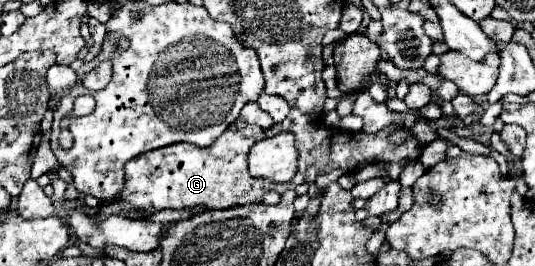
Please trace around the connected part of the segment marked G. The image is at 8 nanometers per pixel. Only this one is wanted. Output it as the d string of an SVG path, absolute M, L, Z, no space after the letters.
M247 125L243 129L227 127L219 139L209 147L193 147L191 143L165 145L155 151L147 151L127 161L125 165L125 187L119 193L121 199L129 201L131 207L153 213L163 209L182 210L203 207L205 209L229 209L235 205L259 203L265 193L277 191L285 193L293 189L293 183L275 185L263 183L261 179L251 179L247 171L247 151L249 147L263 139L267 129Z

